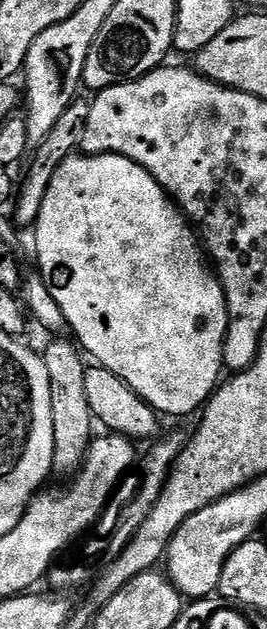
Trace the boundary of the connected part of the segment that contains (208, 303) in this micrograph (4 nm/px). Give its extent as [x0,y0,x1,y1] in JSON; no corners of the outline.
[34,153,228,417]

